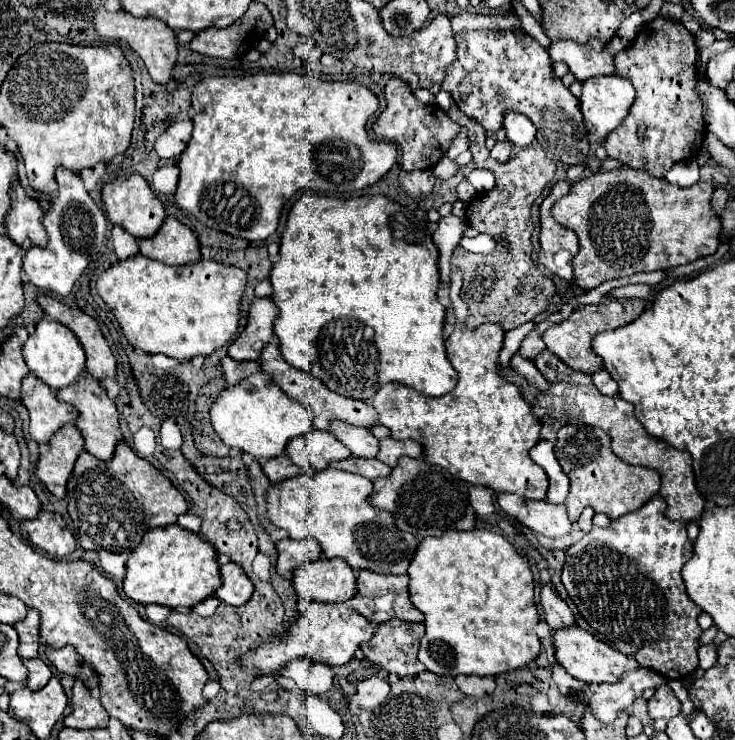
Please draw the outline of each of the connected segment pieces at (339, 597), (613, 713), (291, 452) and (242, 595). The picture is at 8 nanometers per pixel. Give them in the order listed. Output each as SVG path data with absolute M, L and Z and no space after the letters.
M321 558L303 564L293 576L299 598L311 602L345 602L355 596L353 568L343 558Z
M639 668L629 672L627 678L607 686L607 684L589 684L589 688L575 690L575 698L591 708L593 716L605 724L617 720L619 712L631 708L637 698L641 698L645 688L657 688L665 684L665 678L655 674L653 670Z
M311 428L307 434L293 438L287 444L285 454L305 470L325 470L331 462L339 462L351 456L347 446L343 446L331 432Z
M229 562L229 564L221 566L221 578L223 578L223 586L215 592L215 596L225 604L241 606L255 592L255 586L253 586L251 578L235 562Z

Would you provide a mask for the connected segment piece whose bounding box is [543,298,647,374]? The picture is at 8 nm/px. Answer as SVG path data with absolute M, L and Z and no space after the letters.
M603 298L595 306L579 306L567 320L563 320L557 326L551 326L543 334L543 342L547 350L551 350L559 360L563 360L569 368L579 370L583 374L595 374L603 368L603 360L591 350L591 340L595 334L605 332L605 330L615 330L619 326L625 326L633 322L643 310L647 302L633 298L633 300L615 300L615 298Z

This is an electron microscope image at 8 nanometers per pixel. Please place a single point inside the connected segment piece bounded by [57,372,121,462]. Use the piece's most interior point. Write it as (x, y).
(98, 418)

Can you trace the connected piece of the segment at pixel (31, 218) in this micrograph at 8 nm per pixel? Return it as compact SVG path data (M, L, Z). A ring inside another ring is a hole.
M21 184L11 188L11 210L5 218L5 228L15 244L23 244L27 238L35 246L47 246L47 232L43 228L45 212L37 200L29 198Z

